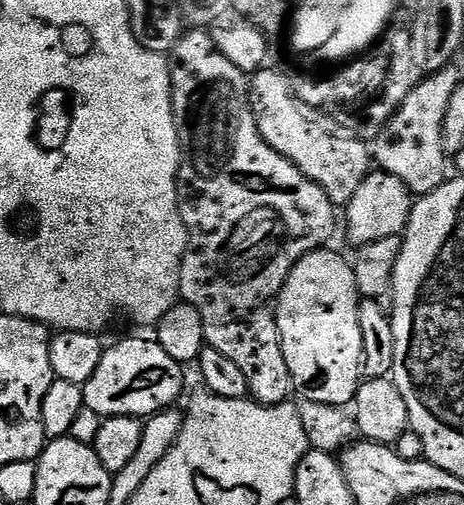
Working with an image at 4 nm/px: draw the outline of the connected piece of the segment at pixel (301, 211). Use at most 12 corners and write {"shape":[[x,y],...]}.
{"shape":[[205,28],[169,54],[181,300],[259,405],[278,296],[336,206]]}

